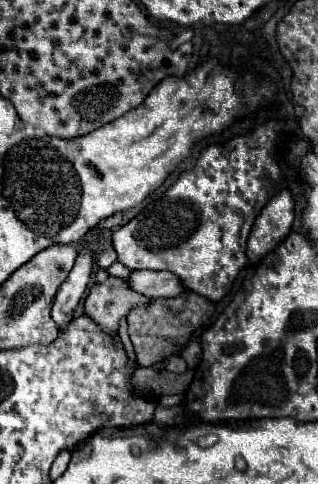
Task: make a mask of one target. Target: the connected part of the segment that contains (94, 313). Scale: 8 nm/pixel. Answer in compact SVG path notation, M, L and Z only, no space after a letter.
M110 277L104 283L92 285L84 301L84 315L88 315L114 343L118 343L120 321L126 319L134 307L150 301L150 297L134 291L126 279Z

